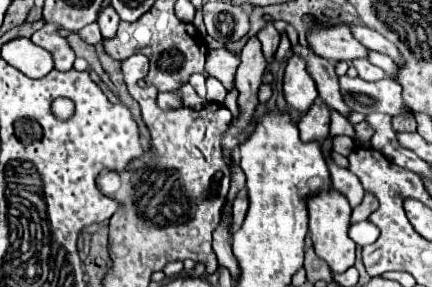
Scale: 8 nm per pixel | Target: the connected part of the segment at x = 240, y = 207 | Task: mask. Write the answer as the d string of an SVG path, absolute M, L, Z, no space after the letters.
M241 188L233 200L233 230L237 230L243 224L243 218L247 214L249 208L249 198L247 198L247 190Z

